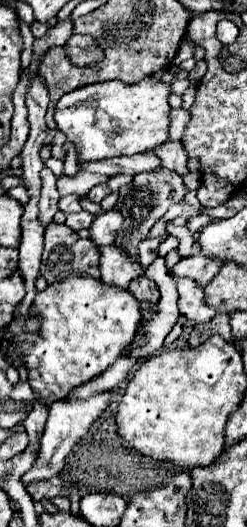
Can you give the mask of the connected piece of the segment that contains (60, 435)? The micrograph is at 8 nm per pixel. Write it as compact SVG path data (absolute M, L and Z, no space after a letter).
M100 394L100 396L92 396L88 400L72 400L72 402L54 402L50 406L50 416L46 422L46 432L40 440L40 454L34 462L34 466L22 476L22 484L28 486L32 482L40 482L40 480L48 480L54 478L62 472L64 468L64 458L68 456L68 452L72 450L72 446L88 432L88 428L92 426L92 422L106 410L110 400L110 394Z

